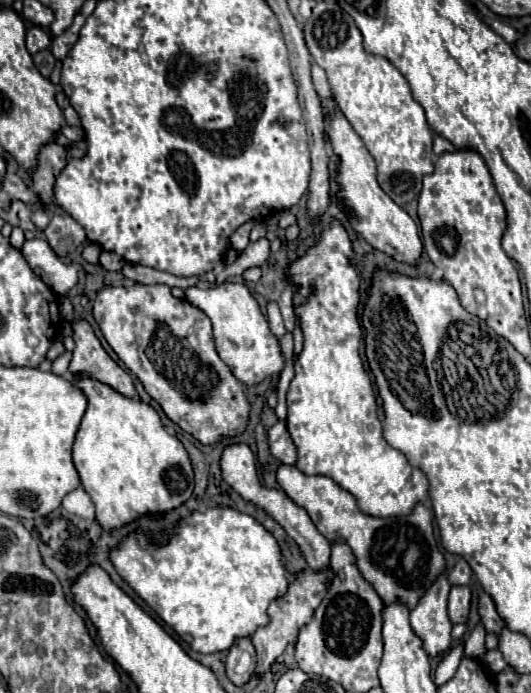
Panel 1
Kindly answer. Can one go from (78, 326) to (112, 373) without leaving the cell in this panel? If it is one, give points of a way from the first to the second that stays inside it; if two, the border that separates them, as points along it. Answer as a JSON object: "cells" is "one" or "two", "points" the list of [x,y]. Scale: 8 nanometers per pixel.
{"cells":"one","points":[[91,364]]}

